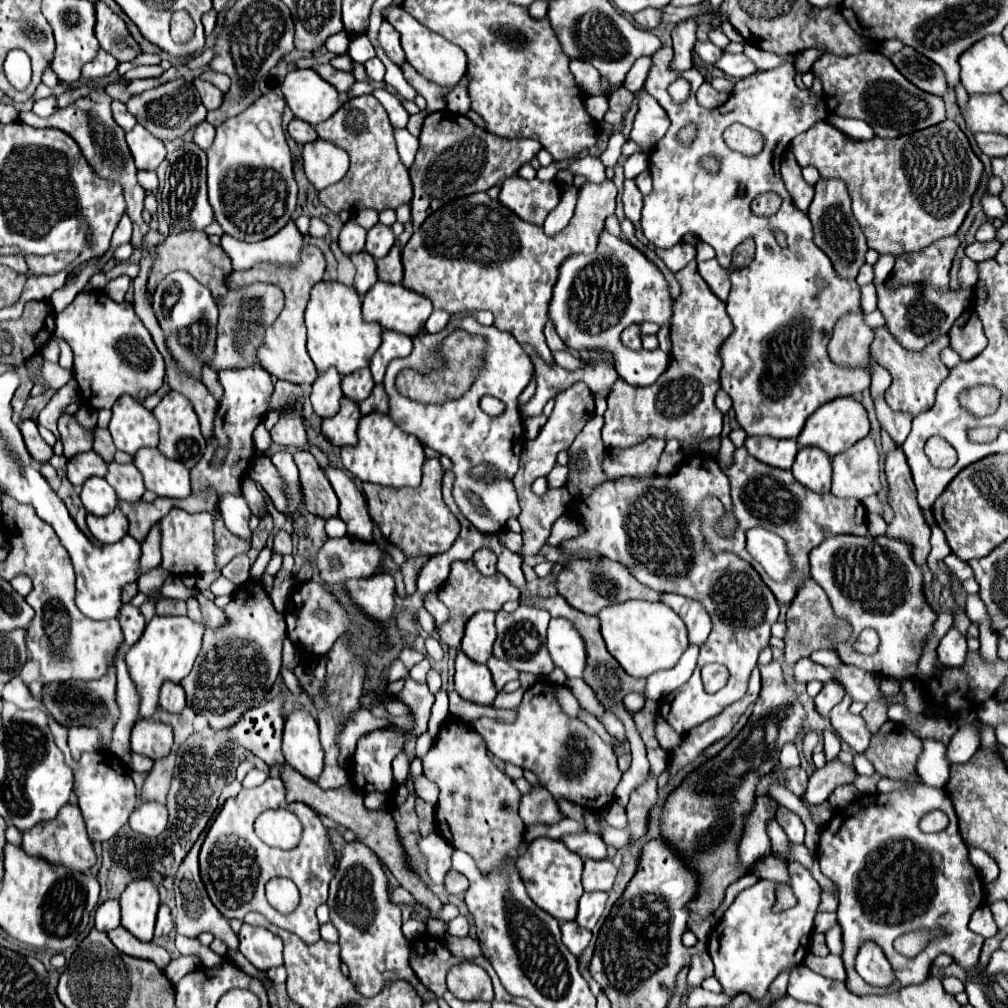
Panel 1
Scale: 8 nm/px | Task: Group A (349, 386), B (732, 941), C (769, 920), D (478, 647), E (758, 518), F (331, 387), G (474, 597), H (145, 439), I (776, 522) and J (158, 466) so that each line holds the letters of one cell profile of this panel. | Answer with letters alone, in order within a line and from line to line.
A
B C
D
E I
F
G
H
J

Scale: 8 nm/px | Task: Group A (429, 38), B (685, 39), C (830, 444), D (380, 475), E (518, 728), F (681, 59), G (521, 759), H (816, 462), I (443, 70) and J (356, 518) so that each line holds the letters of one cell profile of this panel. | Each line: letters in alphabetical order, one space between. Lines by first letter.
A I
B F
C
D
E G
H
J

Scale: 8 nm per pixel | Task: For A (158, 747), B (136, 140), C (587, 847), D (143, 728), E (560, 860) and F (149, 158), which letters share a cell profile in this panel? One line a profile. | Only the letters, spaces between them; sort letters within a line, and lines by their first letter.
A D
B F
C
E

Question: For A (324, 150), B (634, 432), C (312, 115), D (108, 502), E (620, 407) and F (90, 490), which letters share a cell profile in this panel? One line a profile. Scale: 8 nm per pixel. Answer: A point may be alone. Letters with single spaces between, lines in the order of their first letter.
A
B E
C
D F

